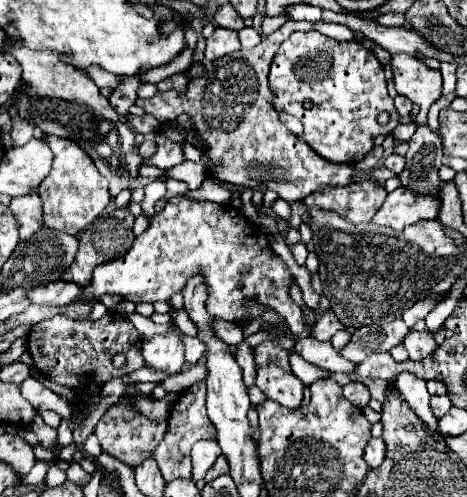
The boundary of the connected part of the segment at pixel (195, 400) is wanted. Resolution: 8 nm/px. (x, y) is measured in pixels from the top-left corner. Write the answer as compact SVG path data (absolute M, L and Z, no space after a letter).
M195 382L189 386L185 392L181 392L169 412L169 430L165 438L159 442L159 446L153 452L153 458L157 460L157 466L165 478L177 480L177 478L191 478L191 446L197 440L213 440L215 438L215 428L211 428L211 420L207 420L207 410L205 410L205 384Z

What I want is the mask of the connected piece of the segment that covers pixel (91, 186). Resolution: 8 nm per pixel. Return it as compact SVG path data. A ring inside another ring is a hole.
M43 136L43 140L53 152L51 174L37 188L43 208L43 224L49 230L67 232L75 236L81 230L85 230L109 204L109 182L99 174L87 152L83 152L83 148L79 148L73 140L59 136Z

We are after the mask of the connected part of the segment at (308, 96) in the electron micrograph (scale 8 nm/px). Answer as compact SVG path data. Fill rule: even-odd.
M317 30L309 32L293 32L277 50L271 72L269 72L269 88L273 92L273 108L277 112L287 112L297 116L305 126L305 142L327 162L333 164L353 164L367 156L367 152L373 148L373 138L383 134L391 134L393 128L399 124L399 114L393 106L393 100L387 94L387 82L383 74L383 66L375 58L371 50L367 50L361 42L339 42L333 40ZM305 102L313 102L311 108L305 108ZM381 112L389 112L391 120L387 126L381 126L377 122L377 116Z

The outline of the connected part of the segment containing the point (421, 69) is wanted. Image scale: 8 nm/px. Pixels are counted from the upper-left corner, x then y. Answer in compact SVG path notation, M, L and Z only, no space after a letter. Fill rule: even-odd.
M395 54L391 58L391 70L397 94L409 98L421 108L419 114L427 116L431 104L441 98L441 72L407 54Z

